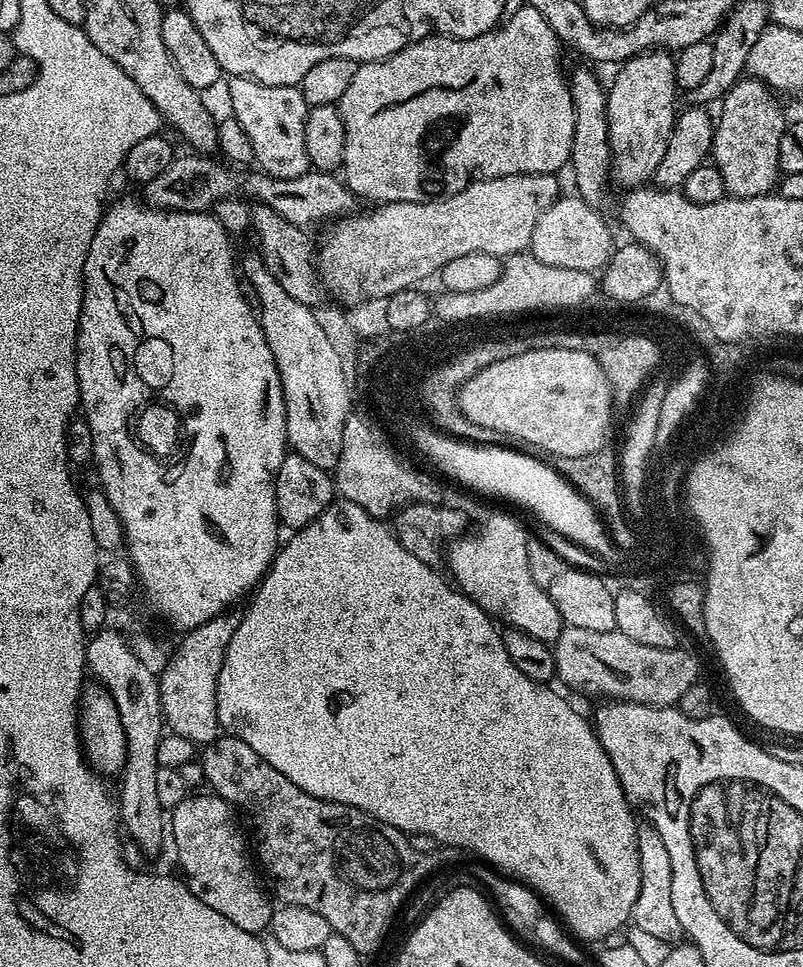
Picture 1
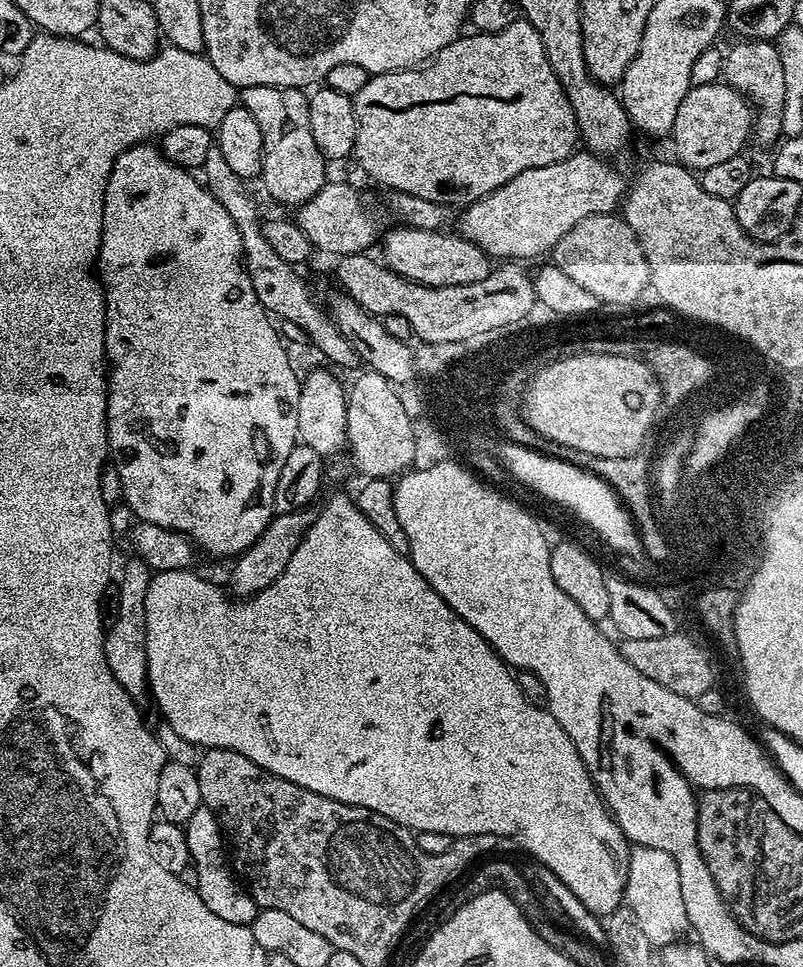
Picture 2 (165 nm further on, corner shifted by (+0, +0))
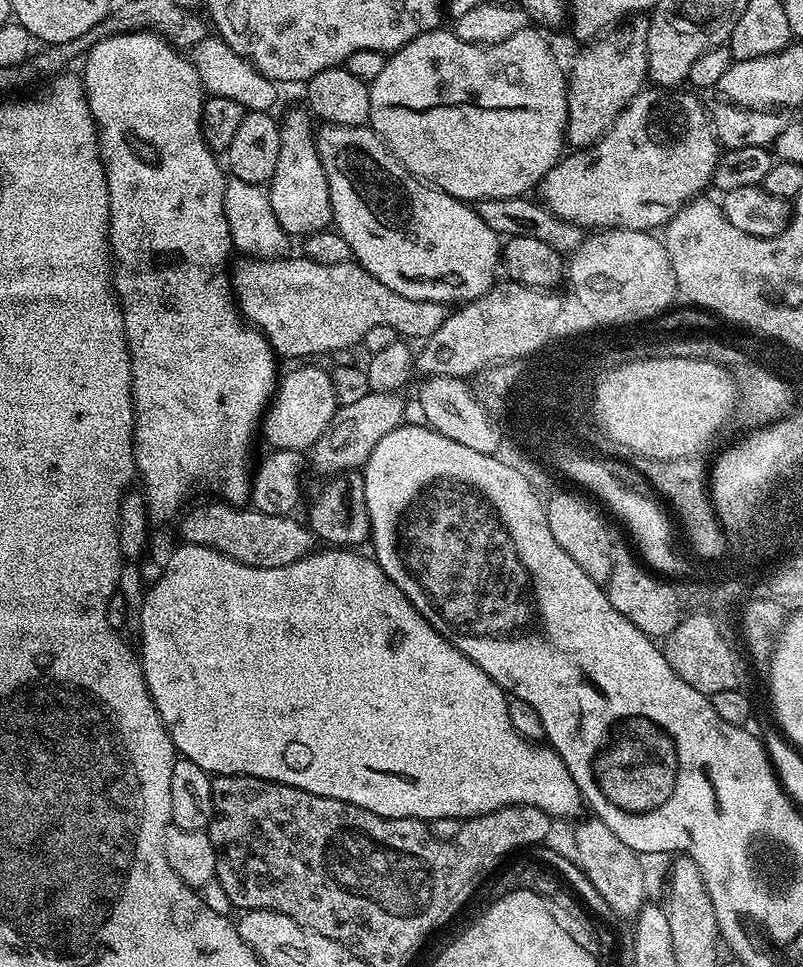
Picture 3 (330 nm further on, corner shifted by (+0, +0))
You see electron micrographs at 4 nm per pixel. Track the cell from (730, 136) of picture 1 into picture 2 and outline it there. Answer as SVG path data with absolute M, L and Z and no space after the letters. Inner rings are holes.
M741 39L736 43L740 44L724 52L723 83L738 90L758 109L754 120L755 143L775 145L782 136L783 103L786 99L785 75L779 50L771 40Z

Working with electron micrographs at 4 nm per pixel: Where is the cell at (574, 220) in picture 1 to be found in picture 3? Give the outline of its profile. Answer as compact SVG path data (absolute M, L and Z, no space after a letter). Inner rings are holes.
M625 228L605 229L588 237L571 253L566 274L571 282L572 294L580 294L584 306L590 310L592 316L600 320L608 320L608 328L618 328L626 324L634 324L644 320L651 321L667 311L678 296L676 279L670 266L669 256L665 252L664 243L654 238L653 233L626 230Z

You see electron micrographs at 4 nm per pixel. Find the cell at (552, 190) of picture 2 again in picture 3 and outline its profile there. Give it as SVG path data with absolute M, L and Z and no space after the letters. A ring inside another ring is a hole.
M648 86L639 92L635 98L622 110L622 114L610 126L610 130L606 130L606 134L596 144L592 144L589 148L569 151L567 154L561 155L560 161L554 165L551 170L545 174L543 180L538 185L539 199L548 207L552 213L558 218L562 218L566 222L576 224L585 230L605 230L613 228L625 228L626 230L644 231L651 233L653 230L663 229L668 221L674 218L674 214L678 214L678 210L682 210L685 204L691 200L697 199L701 195L700 192L706 189L712 183L712 175L716 169L716 164L720 161L722 155L722 145L716 138L716 131L712 128L709 109L704 108L704 104L691 91L680 92L684 90L665 90L659 86Z

